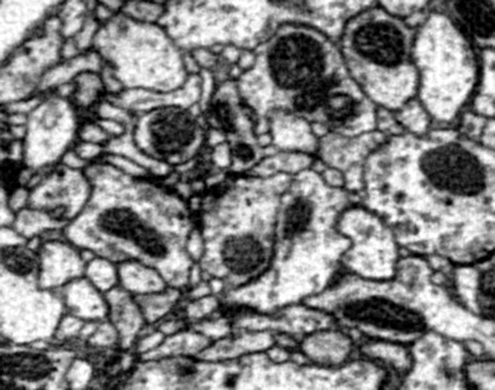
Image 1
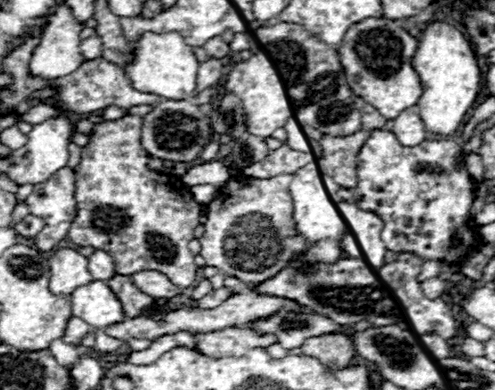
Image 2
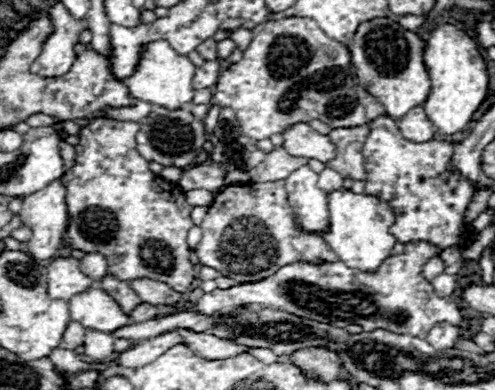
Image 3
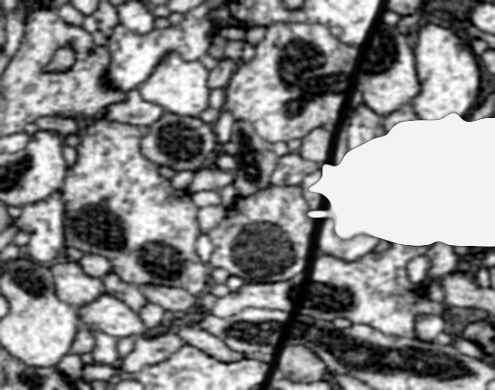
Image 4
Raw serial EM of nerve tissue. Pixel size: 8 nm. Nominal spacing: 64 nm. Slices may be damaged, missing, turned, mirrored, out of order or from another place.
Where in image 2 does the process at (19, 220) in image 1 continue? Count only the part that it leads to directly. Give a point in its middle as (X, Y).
(30, 227)

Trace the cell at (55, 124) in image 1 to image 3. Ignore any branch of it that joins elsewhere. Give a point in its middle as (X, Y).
(39, 161)

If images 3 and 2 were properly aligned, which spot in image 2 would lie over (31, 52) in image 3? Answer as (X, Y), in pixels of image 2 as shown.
(36, 49)

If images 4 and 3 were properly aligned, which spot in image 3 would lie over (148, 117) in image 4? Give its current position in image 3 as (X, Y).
(140, 114)

